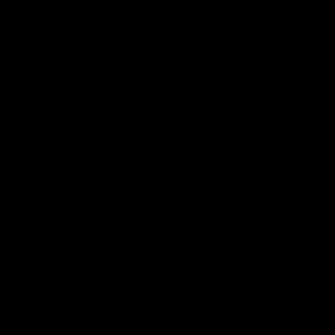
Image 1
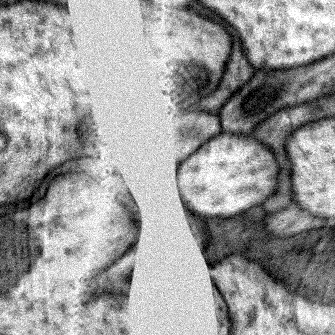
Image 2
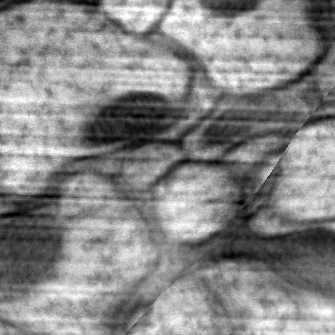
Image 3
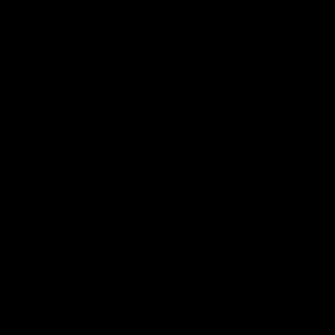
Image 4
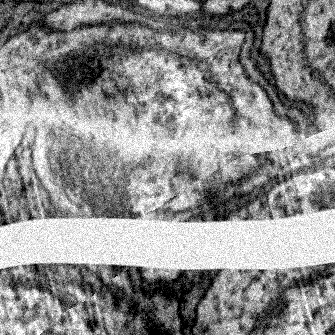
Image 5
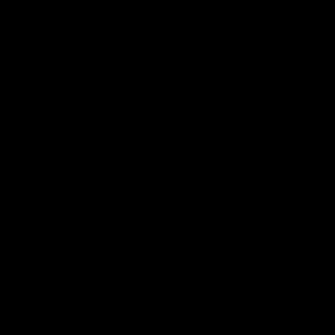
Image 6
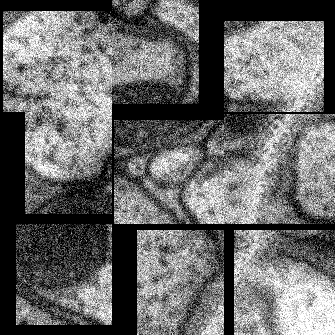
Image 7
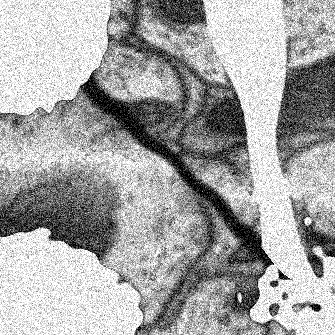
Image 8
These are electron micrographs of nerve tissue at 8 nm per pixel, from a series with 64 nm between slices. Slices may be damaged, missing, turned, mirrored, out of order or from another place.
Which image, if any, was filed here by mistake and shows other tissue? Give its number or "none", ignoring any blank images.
5

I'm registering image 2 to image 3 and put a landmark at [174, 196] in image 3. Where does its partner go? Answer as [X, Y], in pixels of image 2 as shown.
[210, 167]

